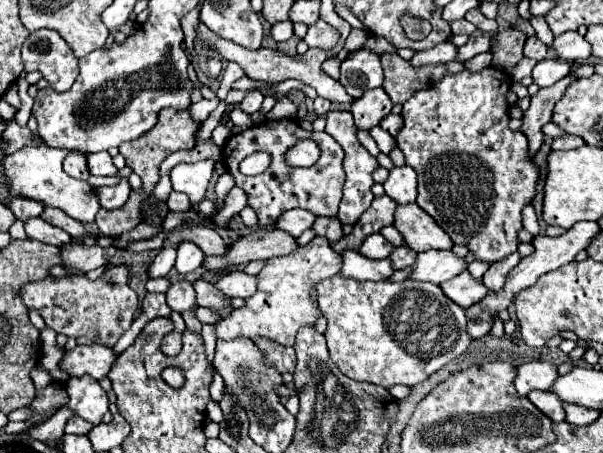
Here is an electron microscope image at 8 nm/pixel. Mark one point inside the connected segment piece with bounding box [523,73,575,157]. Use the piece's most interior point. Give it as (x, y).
(542, 104)

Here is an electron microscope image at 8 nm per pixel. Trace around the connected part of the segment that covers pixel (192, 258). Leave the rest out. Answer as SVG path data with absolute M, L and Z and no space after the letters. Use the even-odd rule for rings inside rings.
M183 241L179 243L177 247L177 261L175 261L175 269L181 273L181 275L187 275L195 269L199 269L203 265L203 251L191 243L191 241Z

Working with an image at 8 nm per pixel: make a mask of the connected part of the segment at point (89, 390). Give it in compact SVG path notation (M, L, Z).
M91 375L69 377L65 387L69 393L69 407L85 421L93 425L101 423L101 417L109 411L109 399L99 381L91 379Z

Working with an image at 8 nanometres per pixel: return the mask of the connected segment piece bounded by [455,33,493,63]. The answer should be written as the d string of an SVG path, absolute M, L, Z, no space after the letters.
M477 35L477 37L469 37L469 41L463 45L463 47L457 47L457 55L455 55L455 61L461 61L465 63L467 59L475 57L477 53L485 53L489 51L493 45L491 41L491 35Z

